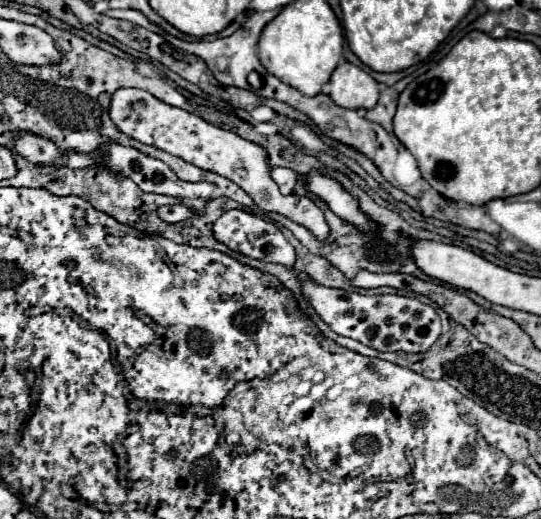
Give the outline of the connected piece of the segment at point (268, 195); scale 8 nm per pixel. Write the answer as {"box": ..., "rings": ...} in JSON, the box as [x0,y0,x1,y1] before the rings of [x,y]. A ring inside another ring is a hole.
{"box":[109,89,330,241],"rings":[[[141,89],[115,91],[115,95],[111,97],[109,115],[111,115],[113,123],[119,127],[119,131],[123,131],[125,135],[129,135],[145,145],[153,145],[157,149],[163,149],[175,157],[181,157],[183,161],[187,161],[199,169],[213,171],[213,173],[219,173],[219,175],[231,179],[255,201],[255,205],[259,209],[285,215],[287,219],[306,227],[320,241],[328,237],[330,230],[323,211],[309,197],[289,195],[293,191],[297,175],[285,167],[269,169],[267,151],[263,147],[259,147],[251,141],[245,141],[231,131],[219,129],[189,111],[171,107]]]}

